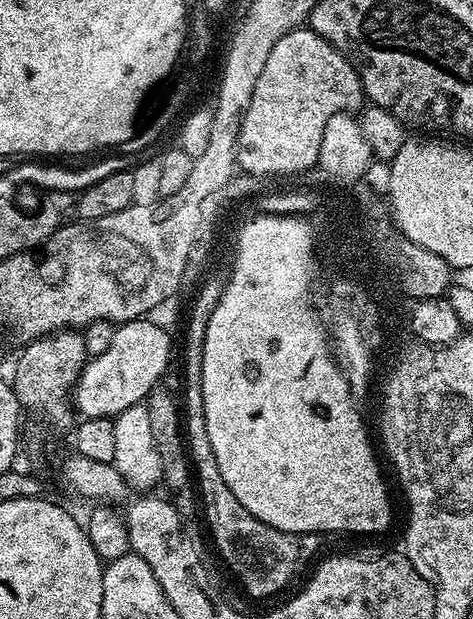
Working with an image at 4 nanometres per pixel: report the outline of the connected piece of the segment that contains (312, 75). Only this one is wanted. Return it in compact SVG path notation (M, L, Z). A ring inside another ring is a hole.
M293 28L274 44L270 57L266 59L266 68L262 68L262 76L258 76L258 84L254 84L254 96L250 96L250 108L244 110L238 132L236 165L243 173L245 170L256 178L268 178L271 174L300 176L314 165L326 120L335 114L359 111L365 102L364 88L351 61L311 28Z

